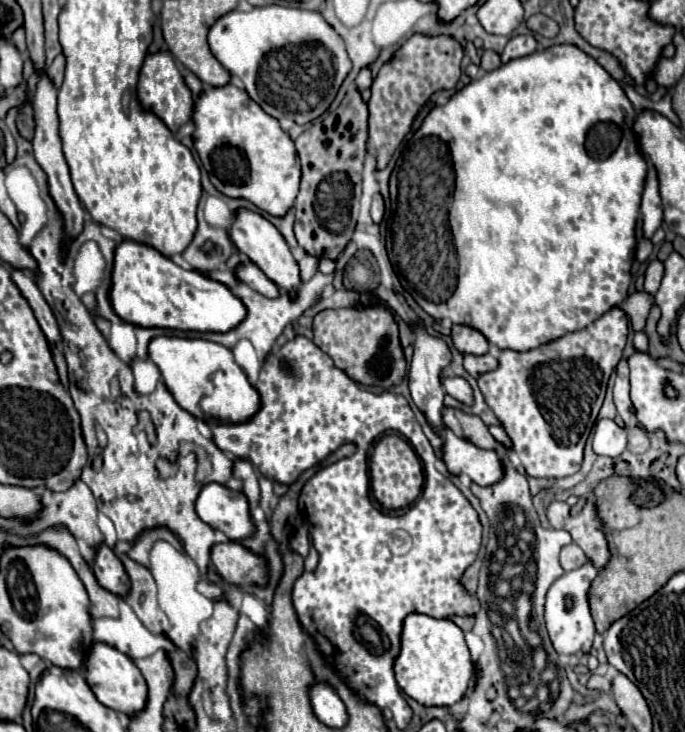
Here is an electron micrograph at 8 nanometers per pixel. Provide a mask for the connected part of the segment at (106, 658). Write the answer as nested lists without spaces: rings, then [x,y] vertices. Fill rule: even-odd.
[[[92,642],[90,650],[84,656],[84,666],[82,666],[84,674],[86,674],[86,682],[92,688],[92,692],[96,694],[96,698],[118,712],[124,712],[126,716],[134,716],[138,710],[144,708],[146,704],[146,680],[142,678],[140,670],[136,668],[136,664],[122,654],[120,650],[116,650],[114,646],[108,646],[104,642]]]

